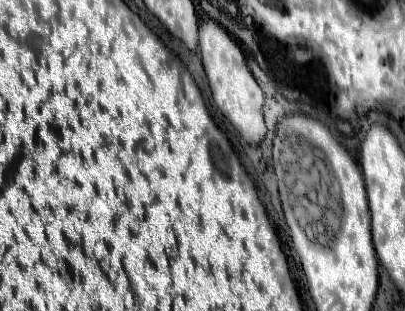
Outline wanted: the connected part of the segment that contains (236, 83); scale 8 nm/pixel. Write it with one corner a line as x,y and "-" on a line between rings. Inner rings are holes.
205,19
199,25
199,49
201,49
203,67
209,79
209,87
213,91
213,99
219,111
233,123
233,127
249,145
257,145
267,131
263,123
265,97
257,81
253,79
239,45
229,37
229,33
215,19

